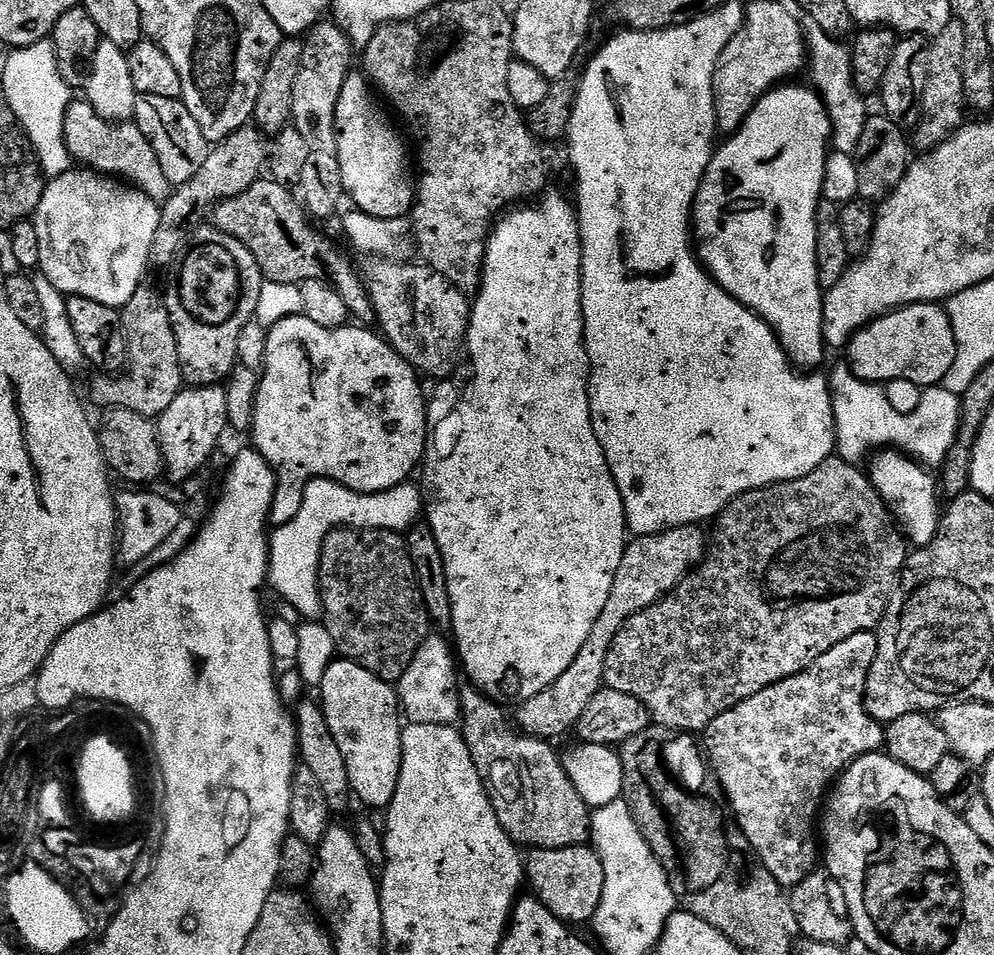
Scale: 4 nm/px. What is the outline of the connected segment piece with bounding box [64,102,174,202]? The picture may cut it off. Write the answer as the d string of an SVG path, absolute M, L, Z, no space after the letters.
M74 102L66 114L64 140L68 144L68 152L73 161L80 163L81 160L85 169L119 178L134 188L141 188L151 200L157 202L172 197L174 187L165 177L154 146L135 122L107 120L98 114L98 110L94 110L92 104Z

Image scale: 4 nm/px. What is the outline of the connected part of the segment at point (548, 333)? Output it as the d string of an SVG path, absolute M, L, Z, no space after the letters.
M545 191L536 202L540 204L533 208L517 207L512 210L517 212L509 211L495 221L488 237L488 247L484 249L484 272L471 301L472 317L468 320L466 352L470 360L472 356L473 380L465 388L442 389L440 400L427 405L430 439L422 461L422 504L426 509L426 523L438 542L438 550L442 550L442 562L446 562L446 586L450 586L452 607L450 632L456 635L454 648L463 675L468 675L472 679L469 681L489 700L497 702L534 698L534 694L542 694L542 690L566 674L574 658L578 658L578 650L582 650L586 638L590 638L590 630L594 630L594 622L598 622L606 598L610 598L610 586L614 586L614 574L618 574L618 562L622 562L626 547L622 494L614 482L614 474L606 462L606 454L594 434L590 418L588 351L584 345L580 297L580 267L584 257L580 250L580 222L573 201L552 191Z

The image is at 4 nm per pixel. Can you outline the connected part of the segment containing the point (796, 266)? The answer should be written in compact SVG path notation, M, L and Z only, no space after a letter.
M777 86L764 95L754 106L752 113L744 120L744 125L737 132L731 133L724 145L712 153L712 160L708 164L706 174L700 183L696 195L696 202L692 206L692 218L698 231L694 236L694 244L698 249L698 259L708 270L708 275L717 280L735 300L742 302L750 311L772 327L785 354L793 365L800 370L816 370L828 354L828 347L824 341L824 292L818 282L818 266L816 265L816 207L822 199L822 182L826 162L830 155L830 141L832 139L832 123L820 93L811 87L788 88L792 86Z

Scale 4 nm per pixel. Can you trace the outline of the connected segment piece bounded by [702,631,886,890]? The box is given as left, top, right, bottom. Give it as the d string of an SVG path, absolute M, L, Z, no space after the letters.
M875 631L854 634L850 638L838 642L838 646L834 646L826 654L822 654L822 658L815 660L805 672L799 672L785 680L779 680L774 686L766 686L766 690L758 690L758 694L754 694L754 698L746 698L746 702L738 702L738 706L726 710L726 714L714 718L714 722L710 722L710 726L704 729L702 733L702 744L706 749L706 756L710 761L710 768L711 764L713 768L711 771L714 773L715 779L719 780L726 800L732 803L732 812L736 815L733 817L735 823L740 826L740 833L748 839L750 846L756 851L756 857L766 866L766 870L770 870L770 874L774 874L776 881L785 890L797 888L810 873L817 871L818 817L821 815L822 805L825 803L834 781L858 757L864 756L868 752L879 752L884 748L885 725L879 720L873 720L864 705L866 682L868 681L868 675L872 669L872 663L876 657L877 650L878 642L876 641Z

